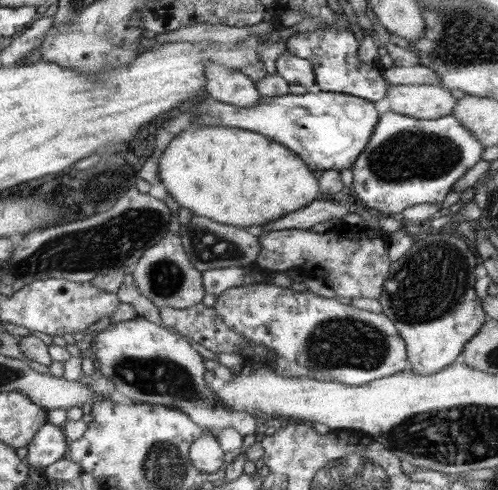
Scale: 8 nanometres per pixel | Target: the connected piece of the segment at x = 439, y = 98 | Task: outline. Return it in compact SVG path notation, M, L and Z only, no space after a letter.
M441 84L390 85L385 97L390 102L391 112L423 120L452 115L459 102Z

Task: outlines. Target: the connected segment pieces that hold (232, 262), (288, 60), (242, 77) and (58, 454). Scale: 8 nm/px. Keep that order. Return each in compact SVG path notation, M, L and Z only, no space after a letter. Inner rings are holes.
M194 216L181 224L180 236L190 262L200 272L208 269L225 268L254 264L260 254L258 236L252 235L246 228L236 227L210 220L203 216Z
M288 50L280 54L276 59L275 72L290 84L299 84L310 91L317 90L315 69L312 63L308 59L290 53Z
M216 61L207 64L206 74L208 74L206 78L208 94L212 99L240 108L250 108L260 104L262 95L255 82L246 74L240 74L236 69Z
M46 422L28 444L28 464L32 467L46 469L50 464L62 459L68 450L67 436L61 426Z

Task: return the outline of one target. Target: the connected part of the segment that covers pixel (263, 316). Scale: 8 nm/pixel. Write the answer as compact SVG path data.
M247 284L218 295L213 309L224 324L252 345L274 350L276 358L270 362L270 366L284 377L327 379L328 382L341 382L348 386L364 386L409 368L407 345L388 315L356 308L337 297L326 298L310 290L296 291L272 284Z

